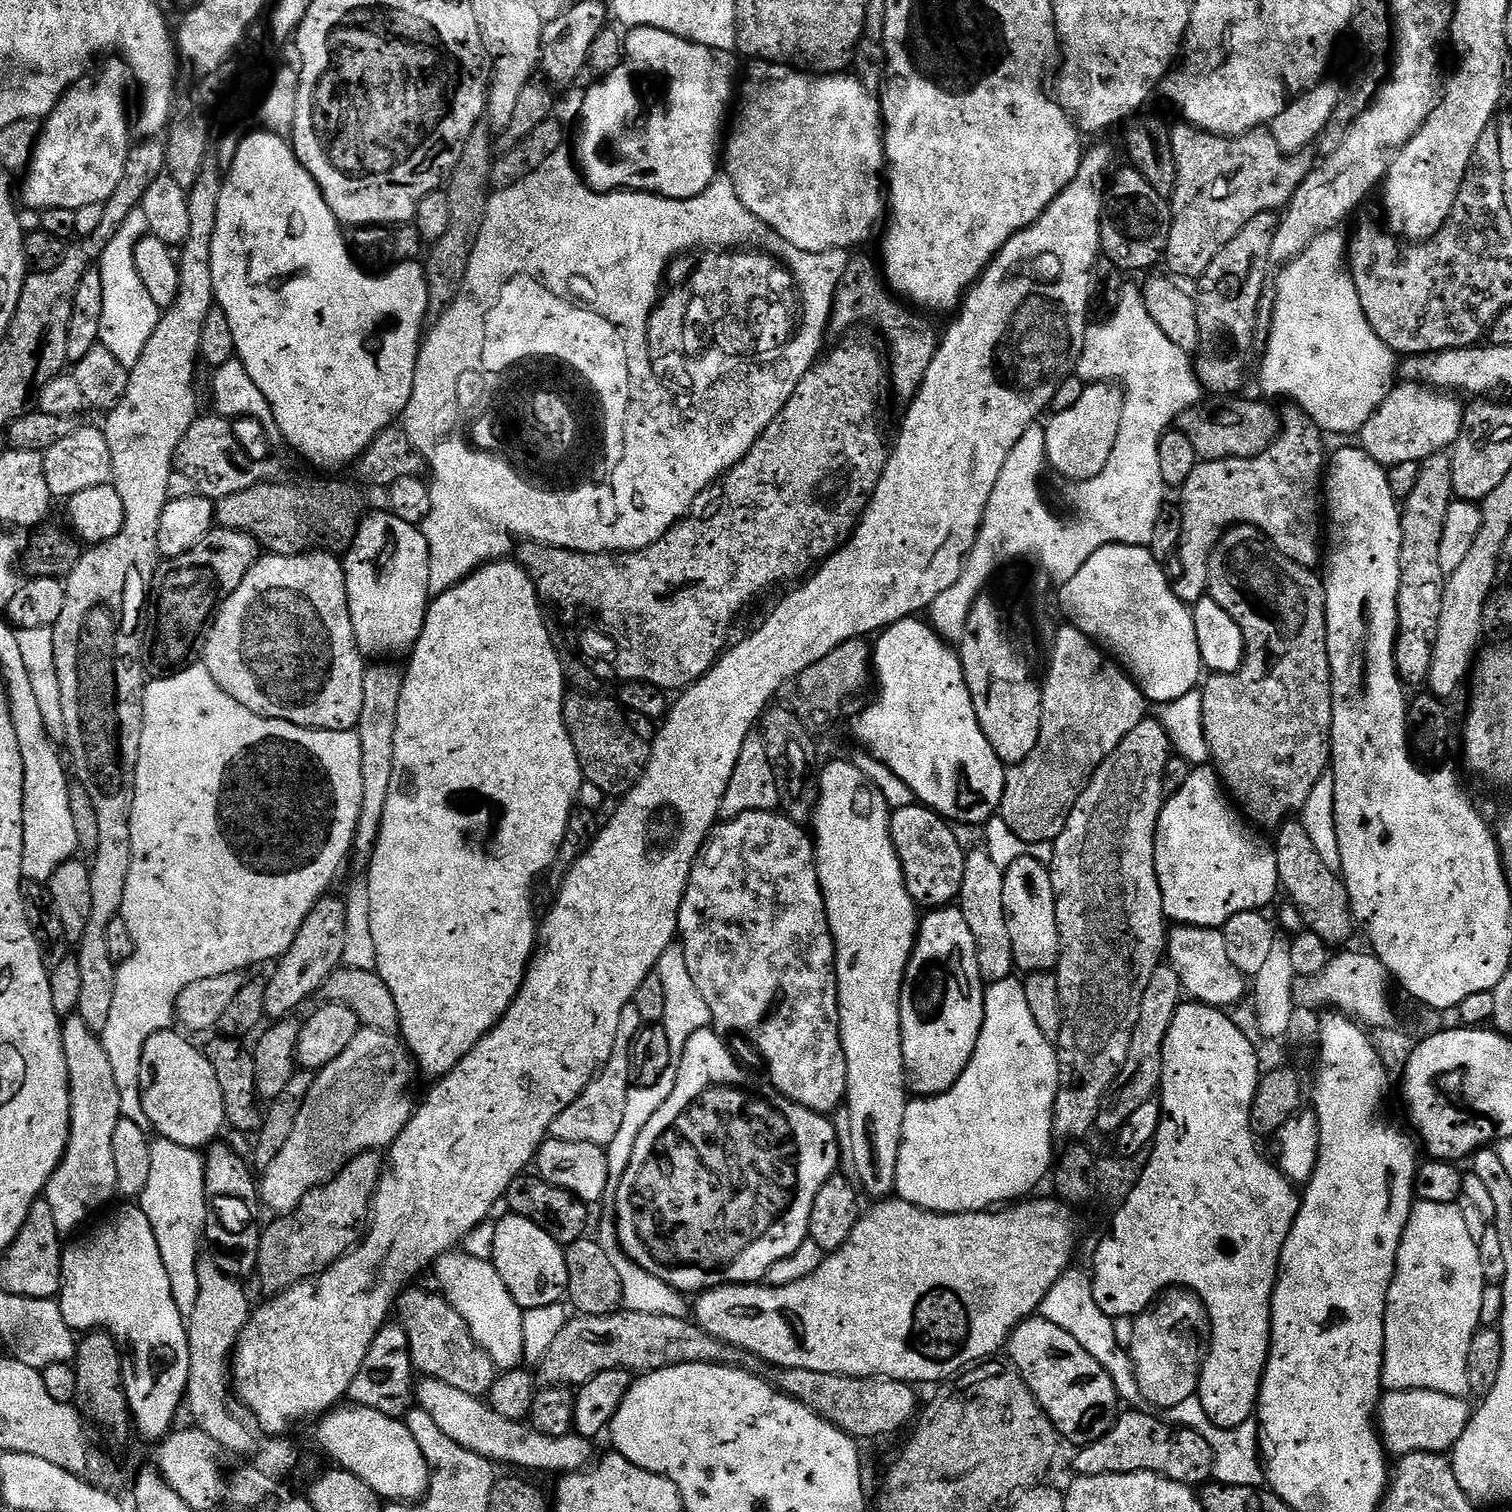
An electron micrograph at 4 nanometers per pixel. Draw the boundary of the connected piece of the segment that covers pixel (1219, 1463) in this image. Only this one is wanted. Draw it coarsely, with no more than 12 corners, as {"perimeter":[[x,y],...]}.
{"perimeter":[[1199,1395],[1167,1409],[1192,1428],[1214,1454],[1219,1483],[1265,1487],[1262,1433],[1250,1419],[1214,1426]]}

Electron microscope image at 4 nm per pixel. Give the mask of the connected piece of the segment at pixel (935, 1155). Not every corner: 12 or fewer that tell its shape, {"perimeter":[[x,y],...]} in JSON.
{"perimeter":[[1019,979],[987,985],[972,1061],[909,1099],[895,1195],[1027,1197],[1054,1164],[1060,1063]]}

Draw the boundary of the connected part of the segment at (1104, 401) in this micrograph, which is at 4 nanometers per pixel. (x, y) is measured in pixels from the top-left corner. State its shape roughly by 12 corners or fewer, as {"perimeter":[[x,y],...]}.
{"perimeter":[[1089,383],[1045,426],[1047,467],[1071,482],[1102,474],[1124,398]]}

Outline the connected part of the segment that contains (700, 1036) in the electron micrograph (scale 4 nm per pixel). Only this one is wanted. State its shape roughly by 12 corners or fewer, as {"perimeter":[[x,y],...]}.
{"perimeter":[[707,1026],[615,1185],[683,1294],[763,1281],[837,1175],[827,1115]]}

